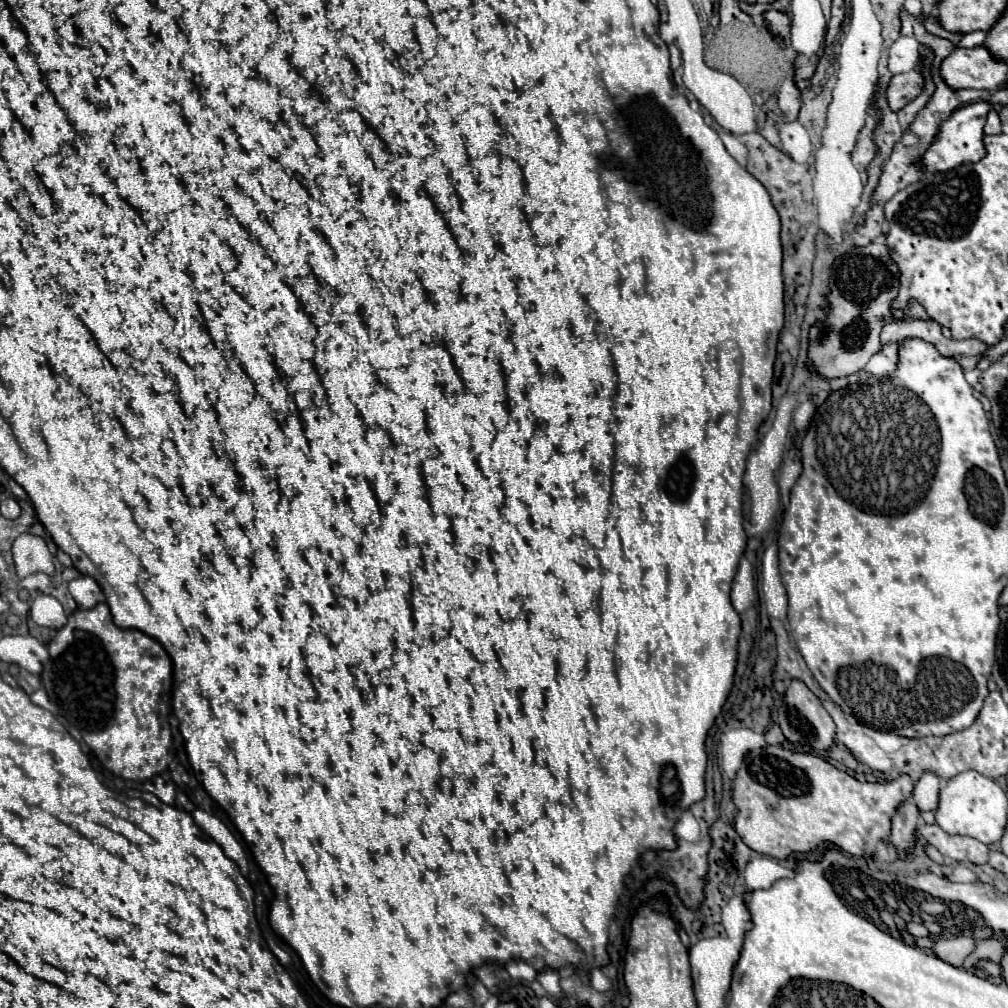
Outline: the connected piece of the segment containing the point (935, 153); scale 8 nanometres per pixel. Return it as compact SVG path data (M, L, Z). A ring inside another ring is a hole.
M973 102L973 104L961 106L959 112L953 112L951 118L941 124L937 140L931 144L931 148L927 150L927 154L923 158L927 172L945 172L945 170L953 170L961 164L981 160L985 156L983 126L985 126L985 118L987 118L989 110L991 110L989 102Z

